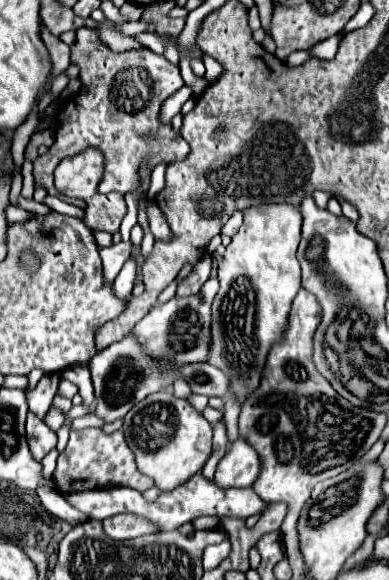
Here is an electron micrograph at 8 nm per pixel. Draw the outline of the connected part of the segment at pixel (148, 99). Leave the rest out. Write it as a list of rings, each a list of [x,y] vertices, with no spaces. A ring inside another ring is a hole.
[[[87,27],[78,29],[76,42],[70,48],[70,62],[80,68],[78,78],[84,86],[84,92],[68,98],[68,102],[58,112],[54,144],[44,156],[34,160],[36,184],[42,184],[48,194],[62,198],[54,186],[52,172],[62,158],[78,154],[86,146],[100,148],[106,156],[106,174],[98,186],[98,192],[102,194],[112,190],[126,194],[140,186],[138,164],[146,156],[154,160],[154,166],[158,162],[170,164],[174,160],[186,158],[188,144],[174,134],[172,126],[162,126],[158,120],[160,104],[184,86],[178,66],[147,48],[112,52],[106,44],[102,44],[98,32]]]

